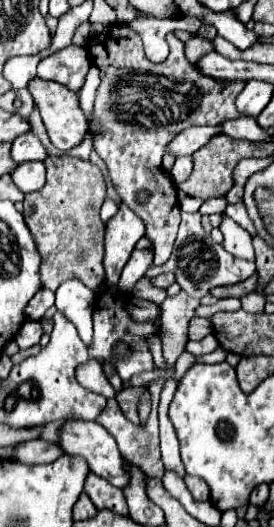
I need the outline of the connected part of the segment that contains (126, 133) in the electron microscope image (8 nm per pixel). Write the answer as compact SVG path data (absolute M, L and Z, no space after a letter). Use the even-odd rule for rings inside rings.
M119 23L117 27L93 37L87 45L93 55L93 65L101 71L101 85L97 89L93 111L93 145L99 157L107 163L119 199L145 221L147 237L155 245L153 265L163 265L169 259L181 217L177 187L161 167L165 145L187 127L221 125L223 121L243 117L243 113L235 107L235 97L245 85L243 81L223 87L217 79L201 75L185 59L183 41L179 41L173 33L167 35L167 43L171 53L165 63L157 65L145 57L141 37ZM139 191L149 193L145 203L137 201Z

